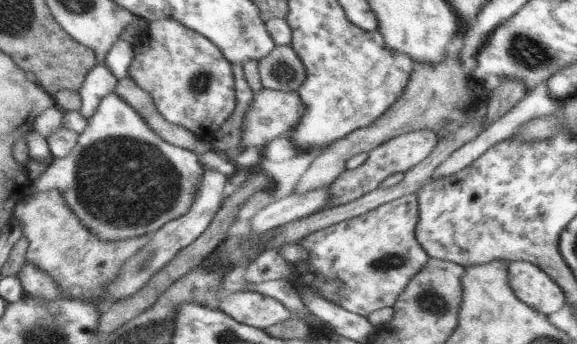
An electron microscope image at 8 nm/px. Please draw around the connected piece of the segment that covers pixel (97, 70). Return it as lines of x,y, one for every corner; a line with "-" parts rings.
97,62
88,72
78,92
81,96
81,107
78,110
81,115
89,119
97,109
99,102
115,89
118,82
116,75
106,63

